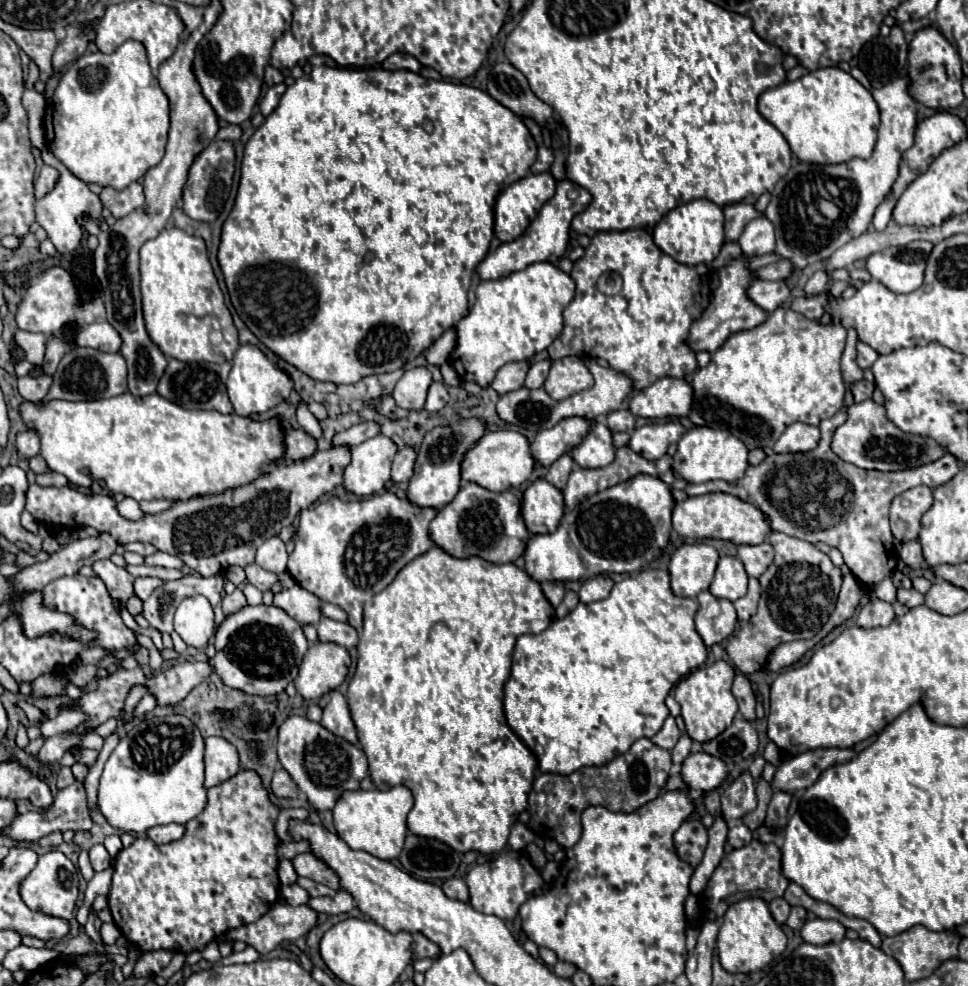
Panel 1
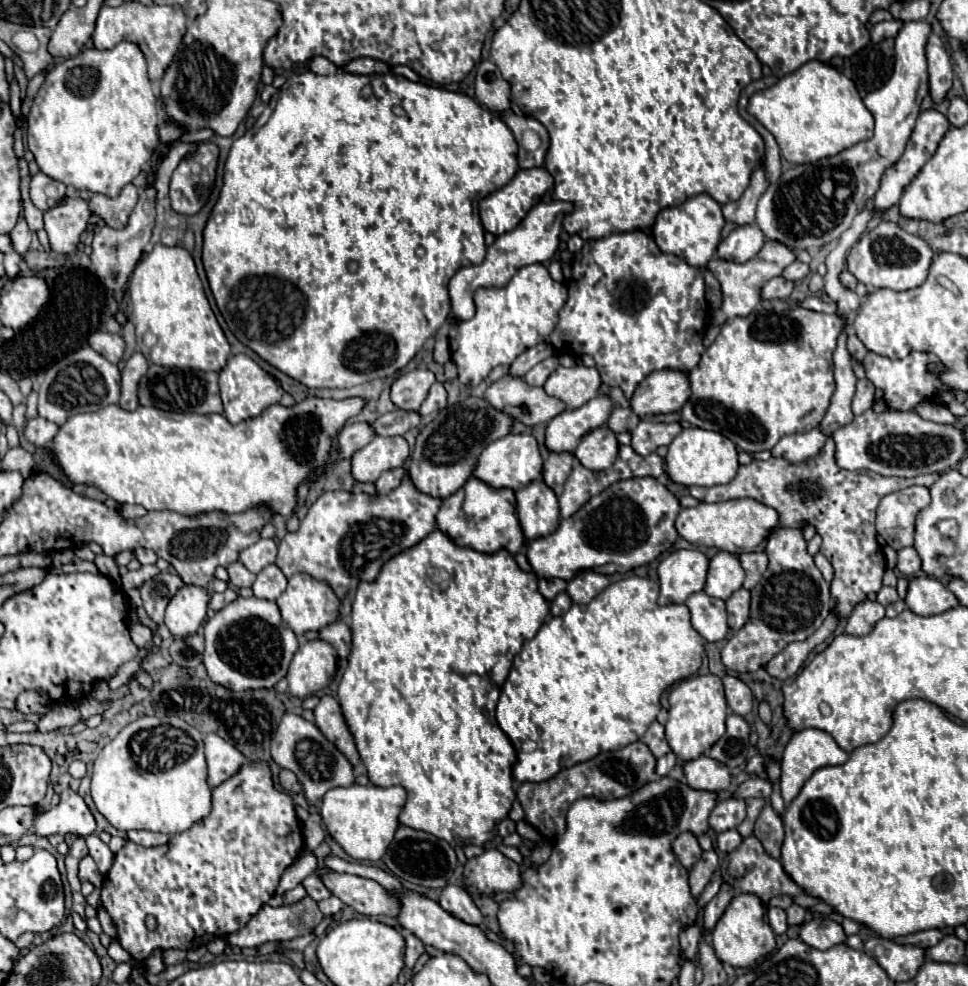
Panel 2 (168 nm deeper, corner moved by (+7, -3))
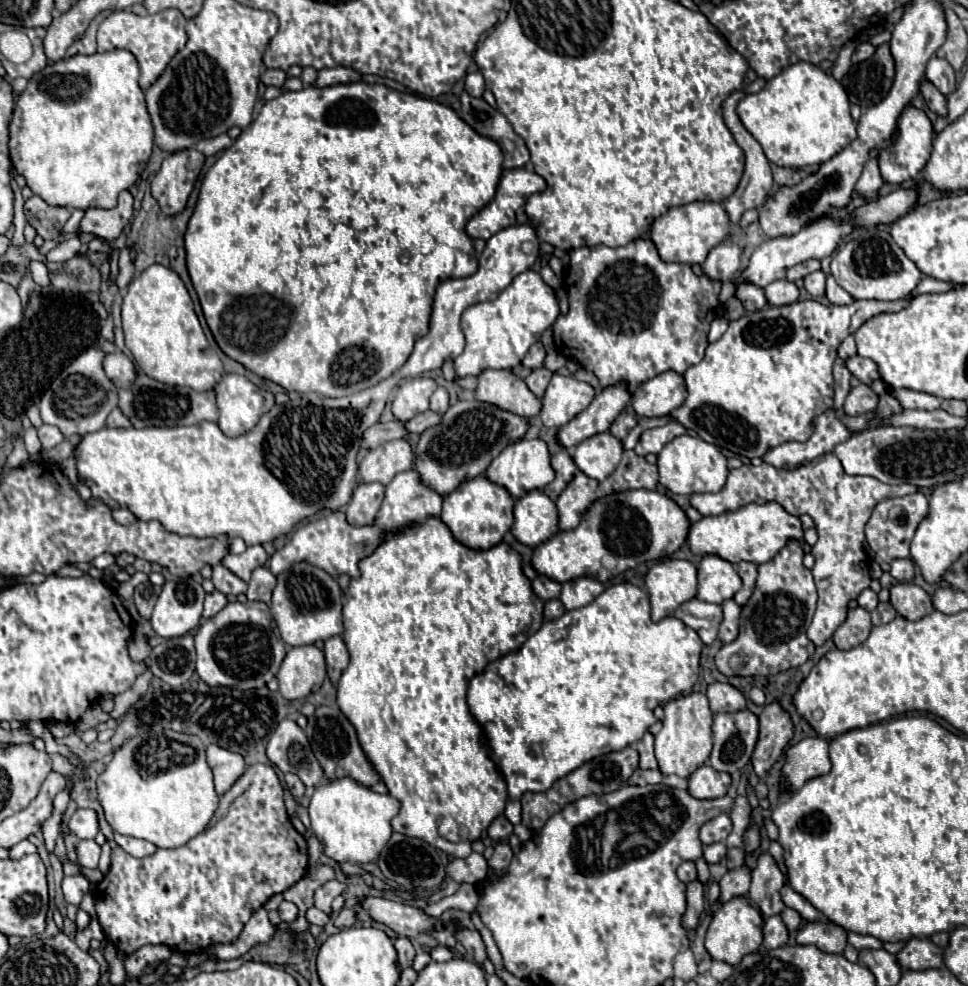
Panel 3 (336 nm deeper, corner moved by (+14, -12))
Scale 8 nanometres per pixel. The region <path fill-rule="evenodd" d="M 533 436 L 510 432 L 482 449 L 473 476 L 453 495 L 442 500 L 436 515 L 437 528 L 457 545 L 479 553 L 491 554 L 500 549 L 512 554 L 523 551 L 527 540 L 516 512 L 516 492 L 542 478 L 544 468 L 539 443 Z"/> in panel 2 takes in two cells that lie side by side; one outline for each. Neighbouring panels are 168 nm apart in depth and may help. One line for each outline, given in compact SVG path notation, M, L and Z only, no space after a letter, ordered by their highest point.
M510 432L505 437L493 441L478 455L473 476L491 487L505 487L512 489L513 492L519 491L533 480L542 478L544 461L541 457L541 451L539 451L539 443L533 436L532 434L513 434Z
M471 476L453 495L442 500L436 515L437 528L453 542L479 553L495 553L507 549L516 554L525 549L527 540L516 512L516 492L505 487L491 487L481 479Z

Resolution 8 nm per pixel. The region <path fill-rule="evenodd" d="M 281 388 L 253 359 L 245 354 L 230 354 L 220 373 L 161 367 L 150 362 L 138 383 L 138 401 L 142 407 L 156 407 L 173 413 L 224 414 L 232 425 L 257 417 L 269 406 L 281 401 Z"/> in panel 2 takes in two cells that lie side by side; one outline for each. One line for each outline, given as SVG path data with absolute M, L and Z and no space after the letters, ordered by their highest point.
M230 354L225 368L218 373L218 383L224 416L232 425L257 417L267 407L279 403L284 394L284 389L279 386L274 377L269 376L245 354Z
M152 362L138 383L138 401L142 407L156 407L173 413L224 414L218 373L161 367Z

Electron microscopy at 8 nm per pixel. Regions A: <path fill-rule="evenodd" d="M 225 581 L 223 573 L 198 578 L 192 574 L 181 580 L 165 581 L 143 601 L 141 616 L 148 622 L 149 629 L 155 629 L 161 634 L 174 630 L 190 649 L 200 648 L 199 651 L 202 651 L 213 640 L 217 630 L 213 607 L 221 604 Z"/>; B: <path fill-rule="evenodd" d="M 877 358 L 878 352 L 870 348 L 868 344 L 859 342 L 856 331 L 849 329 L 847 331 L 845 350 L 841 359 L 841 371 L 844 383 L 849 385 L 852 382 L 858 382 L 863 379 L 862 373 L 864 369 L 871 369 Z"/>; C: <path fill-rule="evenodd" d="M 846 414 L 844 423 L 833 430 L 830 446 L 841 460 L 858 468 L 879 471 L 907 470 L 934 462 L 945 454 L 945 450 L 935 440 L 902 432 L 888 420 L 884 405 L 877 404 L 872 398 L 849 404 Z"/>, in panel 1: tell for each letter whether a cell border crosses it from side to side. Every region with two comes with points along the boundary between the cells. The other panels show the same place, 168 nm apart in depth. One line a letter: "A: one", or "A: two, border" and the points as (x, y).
A: two, border (213, 606), (202, 595), (186, 597), (175, 608), (172, 619), (174, 629)
B: two, border (858, 340), (855, 360), (863, 370)
C: one

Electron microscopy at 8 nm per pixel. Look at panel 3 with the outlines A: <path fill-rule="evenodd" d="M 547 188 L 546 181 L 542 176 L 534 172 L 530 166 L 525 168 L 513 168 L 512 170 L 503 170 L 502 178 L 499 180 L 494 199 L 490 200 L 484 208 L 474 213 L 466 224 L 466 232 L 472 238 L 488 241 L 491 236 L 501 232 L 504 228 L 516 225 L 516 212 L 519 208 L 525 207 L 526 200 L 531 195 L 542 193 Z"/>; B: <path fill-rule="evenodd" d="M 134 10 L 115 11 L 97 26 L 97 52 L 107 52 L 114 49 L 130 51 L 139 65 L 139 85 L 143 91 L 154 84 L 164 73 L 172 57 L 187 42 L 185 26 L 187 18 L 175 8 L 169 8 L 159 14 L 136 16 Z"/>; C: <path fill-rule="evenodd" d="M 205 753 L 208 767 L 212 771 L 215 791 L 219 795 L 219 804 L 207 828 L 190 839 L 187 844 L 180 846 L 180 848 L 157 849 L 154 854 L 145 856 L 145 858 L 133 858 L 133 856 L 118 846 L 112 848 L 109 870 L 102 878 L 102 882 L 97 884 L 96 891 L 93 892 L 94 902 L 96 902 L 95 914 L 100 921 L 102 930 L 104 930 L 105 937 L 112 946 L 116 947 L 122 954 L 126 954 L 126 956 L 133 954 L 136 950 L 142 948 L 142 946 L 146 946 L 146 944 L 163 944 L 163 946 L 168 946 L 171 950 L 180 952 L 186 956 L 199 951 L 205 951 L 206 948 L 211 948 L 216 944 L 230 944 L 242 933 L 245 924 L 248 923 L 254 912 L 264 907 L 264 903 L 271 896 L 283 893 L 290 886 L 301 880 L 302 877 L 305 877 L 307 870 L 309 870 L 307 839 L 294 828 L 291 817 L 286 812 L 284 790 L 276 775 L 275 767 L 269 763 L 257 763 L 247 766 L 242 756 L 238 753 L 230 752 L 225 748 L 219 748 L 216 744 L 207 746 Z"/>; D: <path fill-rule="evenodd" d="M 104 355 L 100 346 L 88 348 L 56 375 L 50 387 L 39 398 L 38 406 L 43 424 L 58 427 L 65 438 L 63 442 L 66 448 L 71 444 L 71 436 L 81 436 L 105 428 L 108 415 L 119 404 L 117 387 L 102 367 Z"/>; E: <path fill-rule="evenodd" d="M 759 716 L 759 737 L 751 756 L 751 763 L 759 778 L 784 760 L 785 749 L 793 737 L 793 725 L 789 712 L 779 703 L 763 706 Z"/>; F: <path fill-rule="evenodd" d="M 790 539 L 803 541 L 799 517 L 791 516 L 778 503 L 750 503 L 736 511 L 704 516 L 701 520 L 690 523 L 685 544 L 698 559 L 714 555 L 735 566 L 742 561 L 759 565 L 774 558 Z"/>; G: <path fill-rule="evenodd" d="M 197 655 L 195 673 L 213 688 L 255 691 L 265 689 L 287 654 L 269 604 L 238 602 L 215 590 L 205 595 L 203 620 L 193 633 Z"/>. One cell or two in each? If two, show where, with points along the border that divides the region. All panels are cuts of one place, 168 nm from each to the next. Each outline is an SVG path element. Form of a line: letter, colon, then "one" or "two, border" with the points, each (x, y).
A: one
B: one
C: two, border (247, 766), (235, 782), (219, 795)
D: one
E: one
F: one
G: two, border (230, 599), (222, 609), (203, 620)

